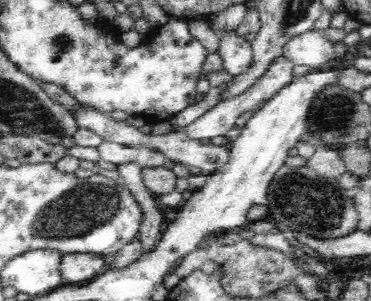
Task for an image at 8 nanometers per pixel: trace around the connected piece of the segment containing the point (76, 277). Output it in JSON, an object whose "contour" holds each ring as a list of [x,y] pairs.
{"contour":[[[68,253],[61,254],[58,270],[63,283],[81,283],[91,281],[96,275],[105,272],[106,263],[102,255]]]}

